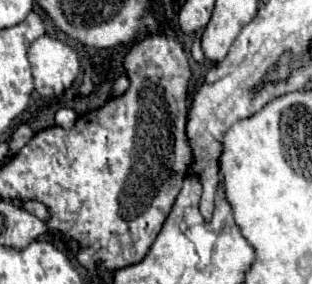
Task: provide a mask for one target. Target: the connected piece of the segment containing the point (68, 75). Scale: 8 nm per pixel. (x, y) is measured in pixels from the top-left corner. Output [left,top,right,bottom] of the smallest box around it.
[28,35,80,97]

